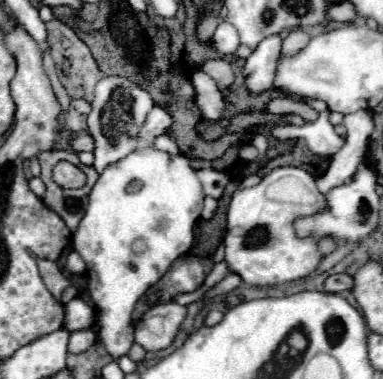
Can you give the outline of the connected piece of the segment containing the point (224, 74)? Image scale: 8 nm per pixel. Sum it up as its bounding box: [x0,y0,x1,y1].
[202,59,234,89]

